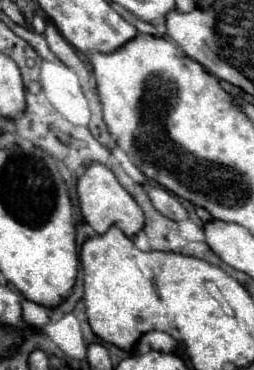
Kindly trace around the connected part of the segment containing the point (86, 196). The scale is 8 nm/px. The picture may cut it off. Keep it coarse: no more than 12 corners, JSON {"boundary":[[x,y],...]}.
{"boundary":[[102,164],[78,178],[86,224],[134,238],[144,214]]}

